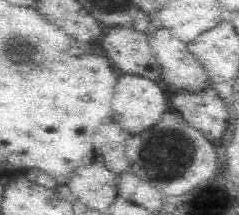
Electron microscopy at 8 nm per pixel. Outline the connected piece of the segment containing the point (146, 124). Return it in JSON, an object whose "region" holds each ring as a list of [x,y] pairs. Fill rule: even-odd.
{"region":[[[133,74],[117,80],[112,102],[120,125],[131,135],[157,124],[167,110],[165,92],[148,78]]]}

